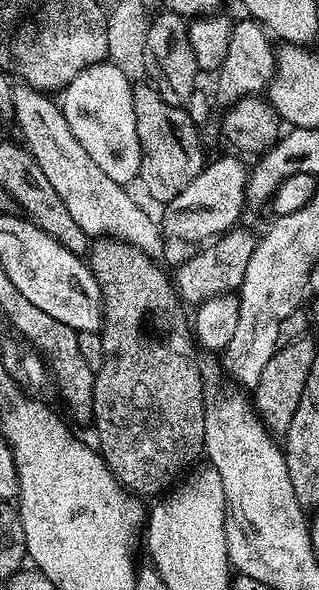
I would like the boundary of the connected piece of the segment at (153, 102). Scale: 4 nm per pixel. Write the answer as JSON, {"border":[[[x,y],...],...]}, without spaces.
{"border":[[[147,82],[133,89],[133,108],[137,116],[137,136],[141,144],[141,168],[138,181],[147,194],[160,204],[172,202],[203,171],[205,157],[199,143],[200,127],[182,106],[169,104],[154,85]]]}

